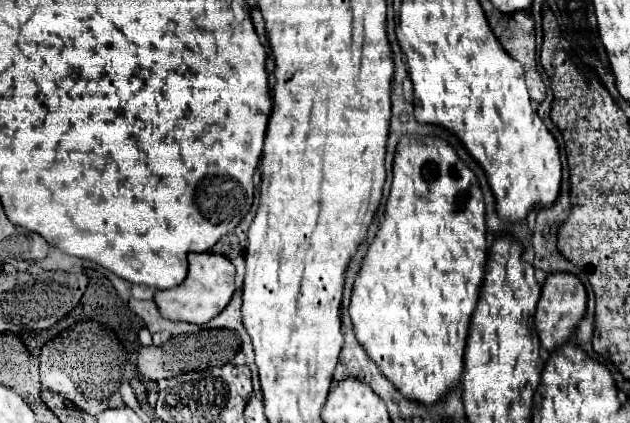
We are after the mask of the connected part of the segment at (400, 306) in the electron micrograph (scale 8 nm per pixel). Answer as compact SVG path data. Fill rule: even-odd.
M401 138L397 154L395 154L395 166L393 166L393 186L391 194L387 200L385 208L385 222L379 226L379 232L375 240L371 242L367 256L363 260L363 268L359 272L359 278L355 280L353 296L351 296L351 306L349 314L353 320L353 330L357 336L357 342L363 346L367 352L369 360L377 364L381 374L393 382L393 386L407 398L415 400L423 406L433 406L439 400L443 400L451 390L457 388L463 376L463 352L465 352L465 342L467 342L467 332L469 332L469 322L473 316L473 310L477 308L479 302L479 288L483 284L483 276L487 270L487 230L485 230L485 204L483 204L483 194L479 190L475 174L465 166L463 160L455 154L455 150L441 138Z

